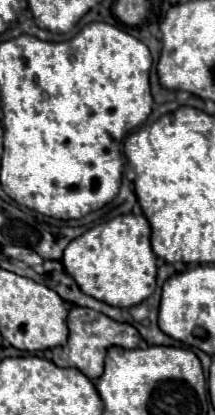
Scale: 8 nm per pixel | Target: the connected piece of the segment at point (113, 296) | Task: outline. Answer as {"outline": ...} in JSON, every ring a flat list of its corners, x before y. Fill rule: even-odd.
{"outline":[[123,214,105,224,99,224,75,238,65,248,65,272,79,284,79,288,83,288,83,292,105,304,117,308,135,306,149,298,155,290,157,258,151,250,149,234,151,228,145,216]]}

